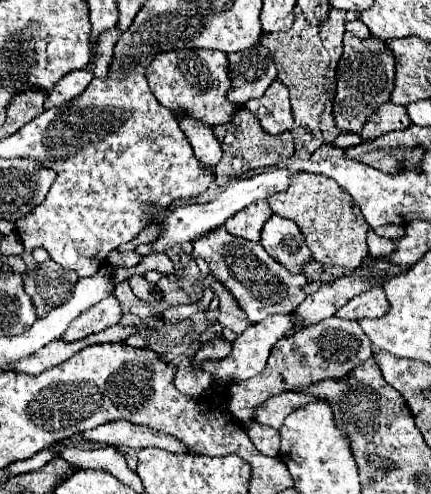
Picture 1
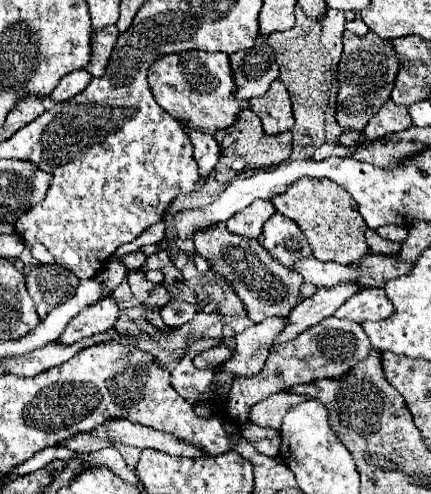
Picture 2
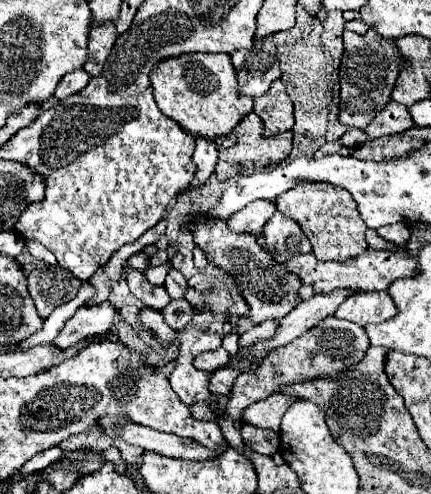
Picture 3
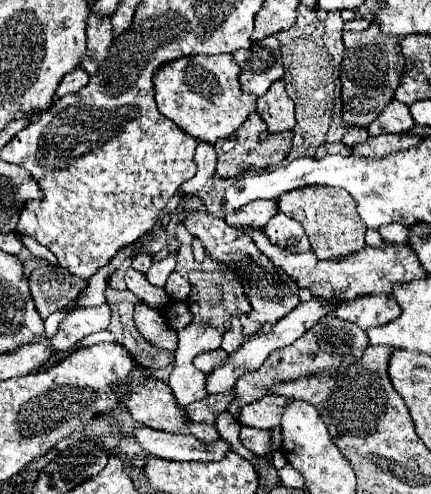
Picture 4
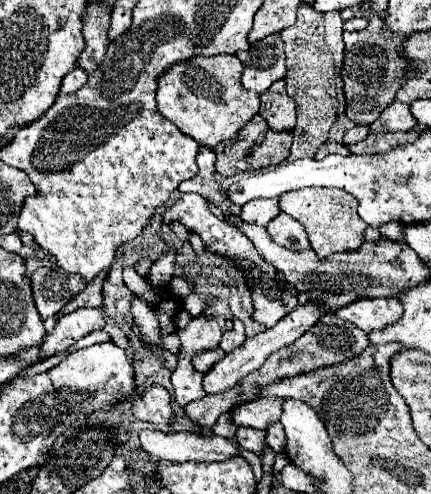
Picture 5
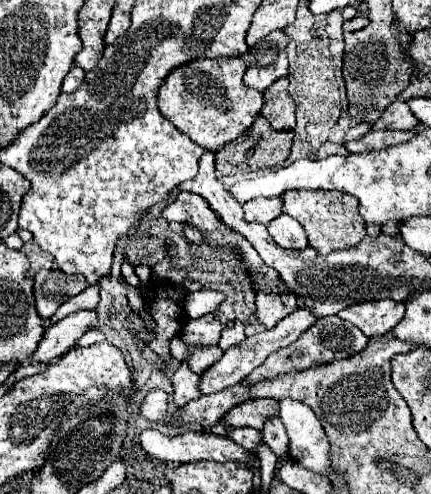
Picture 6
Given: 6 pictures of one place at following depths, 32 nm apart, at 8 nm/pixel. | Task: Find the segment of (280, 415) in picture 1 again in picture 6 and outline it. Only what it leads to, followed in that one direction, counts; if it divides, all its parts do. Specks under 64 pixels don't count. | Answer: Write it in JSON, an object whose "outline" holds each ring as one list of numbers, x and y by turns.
{"outline":[[248,400,244,404,238,404,236,408,230,408,224,414,224,422,230,426,250,426,256,430,264,428,264,420,268,416,278,414,278,402,276,400]]}

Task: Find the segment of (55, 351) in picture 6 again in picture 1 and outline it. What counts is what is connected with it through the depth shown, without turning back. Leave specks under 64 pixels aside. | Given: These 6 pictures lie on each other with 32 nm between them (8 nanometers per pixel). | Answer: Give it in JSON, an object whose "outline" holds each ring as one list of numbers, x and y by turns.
{"outline":[[108,296,100,304,96,304,96,308,88,308,88,312,82,312,82,316,72,320,72,324,64,332,62,340,76,342,90,334,96,334,110,326,116,326,120,322,120,318,122,318,120,302,114,296]]}

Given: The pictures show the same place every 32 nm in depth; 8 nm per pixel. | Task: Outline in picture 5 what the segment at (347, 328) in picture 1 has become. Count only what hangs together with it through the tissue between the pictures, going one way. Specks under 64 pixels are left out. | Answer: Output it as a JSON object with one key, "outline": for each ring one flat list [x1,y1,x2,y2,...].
{"outline":[[326,314,318,320,318,324,314,324,308,332,304,332,294,344,290,344,286,348,280,348,278,352,272,352,268,356,268,360,256,372,242,378,240,388,242,388,242,394,244,394,244,402,258,398,256,396,258,388,264,386,264,384,270,384,274,380,280,380,280,378,286,378,286,376,298,376,300,372,304,374,304,372,310,372,314,368,334,366,334,364,346,362,352,356,358,356,366,348,368,342,370,340,368,340,366,332,362,332,360,328,356,328,354,324,350,324,346,320,336,318,334,314]]}

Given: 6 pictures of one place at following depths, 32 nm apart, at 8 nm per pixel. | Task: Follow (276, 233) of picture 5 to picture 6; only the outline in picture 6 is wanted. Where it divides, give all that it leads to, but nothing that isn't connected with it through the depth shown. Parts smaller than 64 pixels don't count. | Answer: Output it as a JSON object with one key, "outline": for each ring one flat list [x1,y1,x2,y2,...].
{"outline":[[288,214,278,216,268,224,268,232,274,238,274,242,282,248,292,248,292,250,304,250,308,246,304,228,300,226,298,220,290,218]]}

